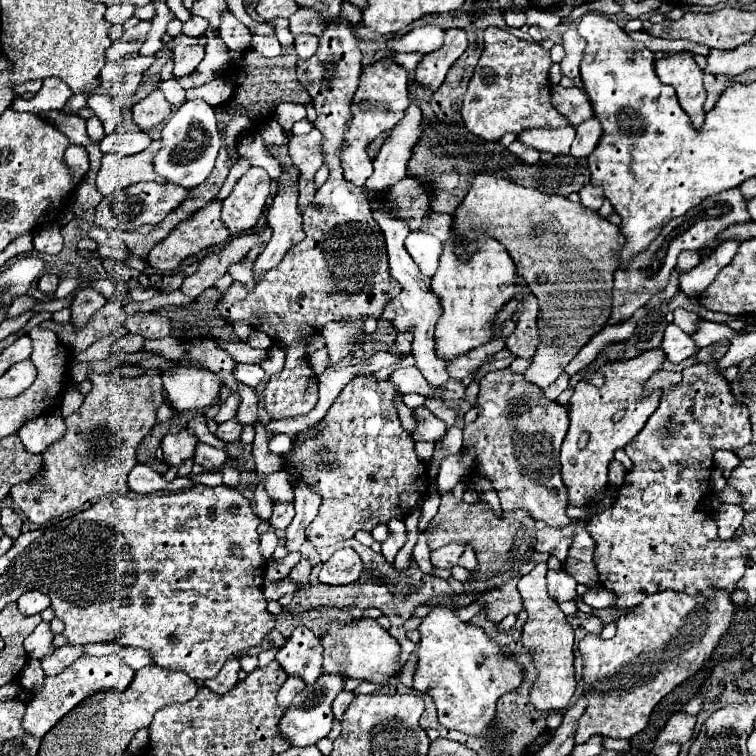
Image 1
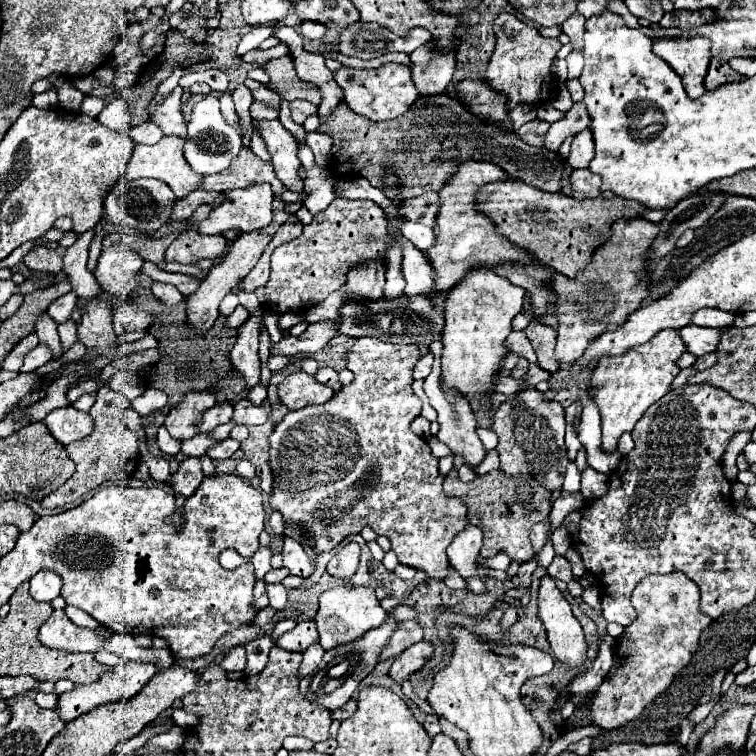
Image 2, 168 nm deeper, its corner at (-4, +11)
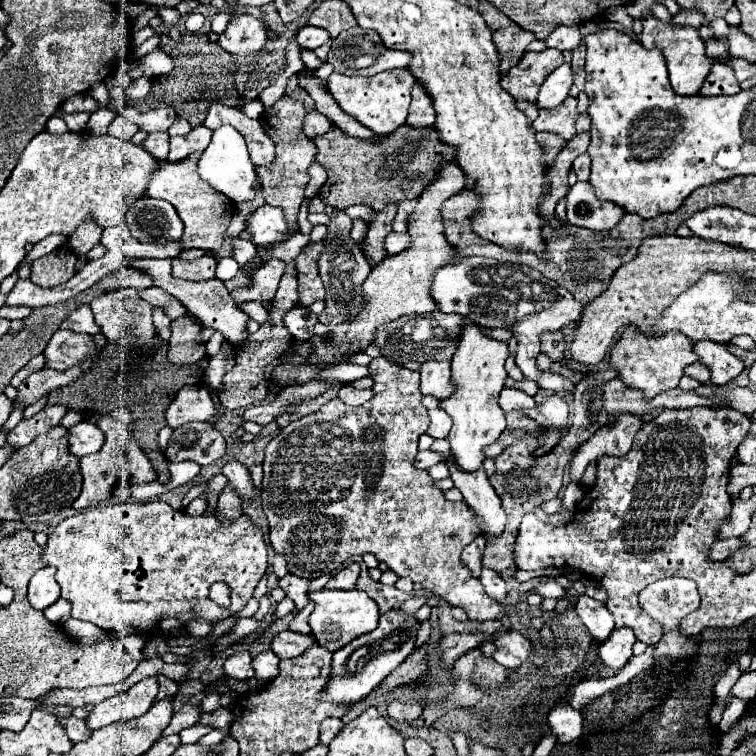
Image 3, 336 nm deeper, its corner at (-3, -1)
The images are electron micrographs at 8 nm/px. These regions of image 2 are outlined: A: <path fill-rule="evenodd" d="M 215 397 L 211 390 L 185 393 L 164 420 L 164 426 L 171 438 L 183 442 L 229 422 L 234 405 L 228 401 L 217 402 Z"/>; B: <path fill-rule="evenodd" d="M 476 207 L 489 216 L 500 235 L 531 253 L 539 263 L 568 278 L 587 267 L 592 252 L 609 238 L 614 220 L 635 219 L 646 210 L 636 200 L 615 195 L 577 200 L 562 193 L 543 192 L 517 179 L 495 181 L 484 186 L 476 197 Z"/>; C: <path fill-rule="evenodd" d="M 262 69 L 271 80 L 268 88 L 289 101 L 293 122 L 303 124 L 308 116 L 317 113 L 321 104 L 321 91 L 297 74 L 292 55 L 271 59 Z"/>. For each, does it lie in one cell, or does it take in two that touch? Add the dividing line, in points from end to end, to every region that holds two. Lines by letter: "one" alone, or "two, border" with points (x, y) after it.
A: two, border (216, 401), (202, 414), (196, 426), (200, 432)
B: one
C: two, border (289, 101), (298, 98), (306, 99), (317, 106)

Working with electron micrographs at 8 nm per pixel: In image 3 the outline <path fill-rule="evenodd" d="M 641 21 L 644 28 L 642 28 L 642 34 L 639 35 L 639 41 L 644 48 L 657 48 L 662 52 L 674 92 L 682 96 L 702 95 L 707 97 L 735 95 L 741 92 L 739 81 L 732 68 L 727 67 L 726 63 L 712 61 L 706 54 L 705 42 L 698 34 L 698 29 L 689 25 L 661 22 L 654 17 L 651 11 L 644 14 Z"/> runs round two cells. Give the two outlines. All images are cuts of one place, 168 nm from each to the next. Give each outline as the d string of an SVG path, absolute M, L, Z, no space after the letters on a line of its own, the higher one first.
M648 11L642 16L642 34L639 41L644 48L657 48L662 52L666 60L670 84L674 92L682 96L699 95L703 80L706 80L714 61L706 54L705 42L703 42L699 30L692 26L672 24L672 22L661 22L654 17L653 12Z
M715 61L706 80L703 80L699 95L716 97L720 95L735 95L741 92L739 81L732 68L726 63Z

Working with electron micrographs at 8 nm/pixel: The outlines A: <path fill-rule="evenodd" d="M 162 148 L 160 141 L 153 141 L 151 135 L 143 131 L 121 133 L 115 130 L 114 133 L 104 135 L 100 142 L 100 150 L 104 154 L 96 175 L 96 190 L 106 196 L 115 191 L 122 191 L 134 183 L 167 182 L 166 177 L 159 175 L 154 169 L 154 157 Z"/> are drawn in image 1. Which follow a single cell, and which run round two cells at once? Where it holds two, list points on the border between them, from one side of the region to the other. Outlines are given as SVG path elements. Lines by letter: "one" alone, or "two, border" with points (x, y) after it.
A: two, border (152, 140), (145, 149), (135, 154), (104, 154)

